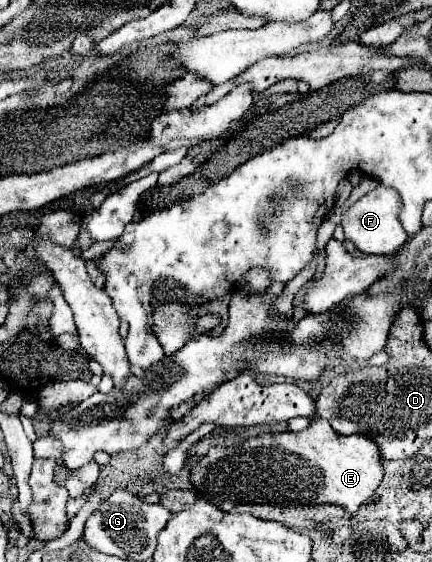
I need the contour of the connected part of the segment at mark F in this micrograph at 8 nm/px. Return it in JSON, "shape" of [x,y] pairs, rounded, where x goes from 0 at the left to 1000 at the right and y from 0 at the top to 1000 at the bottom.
{"shape":[[[877,331],[836,356],[826,356],[817,367],[808,367],[803,377],[789,384],[789,402],[799,413],[799,423],[813,427],[836,448],[845,452],[910,452],[938,427],[942,416],[924,395],[924,374],[928,359],[914,338]]]}

